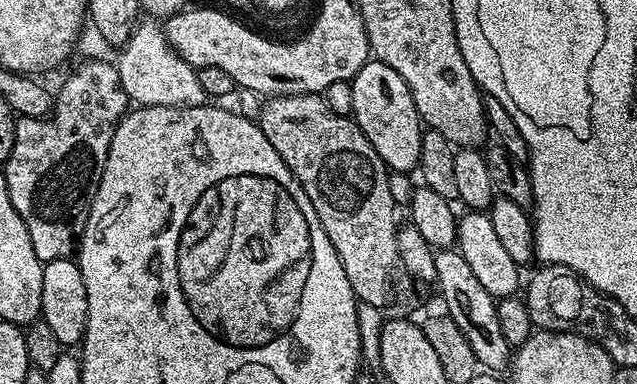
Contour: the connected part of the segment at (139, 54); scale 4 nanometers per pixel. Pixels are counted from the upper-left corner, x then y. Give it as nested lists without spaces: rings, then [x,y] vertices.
[[[146,19],[135,28],[126,44],[121,46],[122,53],[116,60],[120,83],[127,98],[135,106],[151,105],[152,107],[200,107],[207,104],[208,98],[200,87],[198,70],[193,69],[168,43],[162,34],[162,25],[157,20]]]

